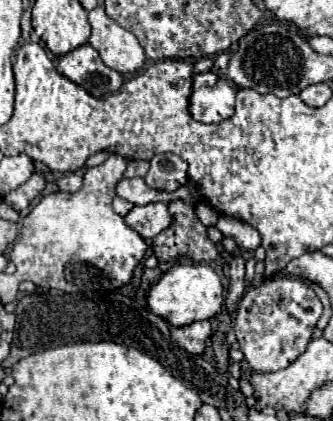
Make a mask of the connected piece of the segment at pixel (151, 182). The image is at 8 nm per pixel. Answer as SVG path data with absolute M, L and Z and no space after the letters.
M168 153L168 155L154 155L150 161L150 169L144 177L146 185L150 189L164 189L164 191L174 191L180 185L188 183L186 177L188 163L184 163L178 155Z

